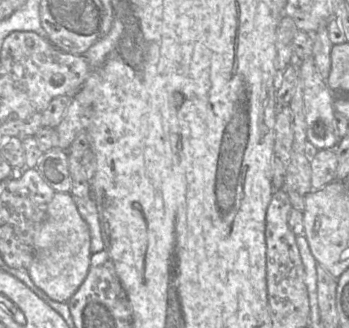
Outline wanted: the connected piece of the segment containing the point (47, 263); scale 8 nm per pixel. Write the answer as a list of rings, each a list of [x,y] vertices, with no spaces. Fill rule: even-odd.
[[[55,192],[34,237],[34,257],[27,269],[33,283],[57,302],[68,302],[85,280],[90,266],[90,230],[70,193]]]

